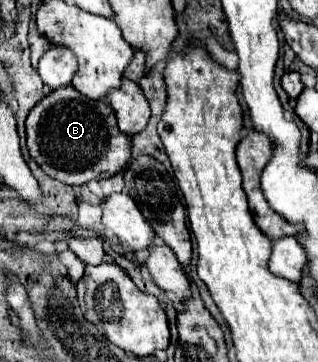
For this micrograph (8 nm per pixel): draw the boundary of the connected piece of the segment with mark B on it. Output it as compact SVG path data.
M72 85L46 95L26 117L28 151L40 169L66 185L84 185L92 179L108 179L130 161L130 135L118 131L116 115L106 101L92 101Z

